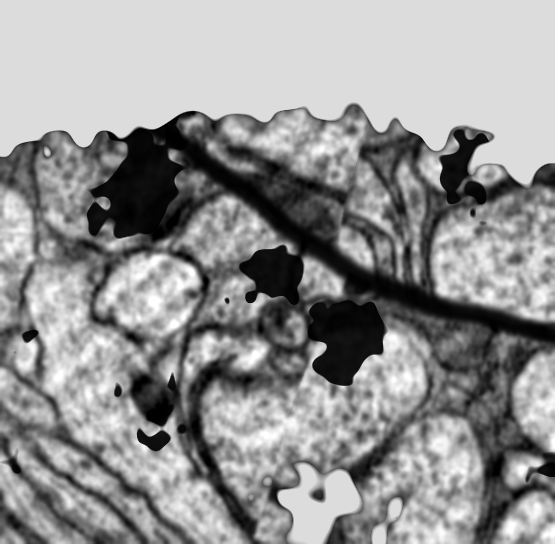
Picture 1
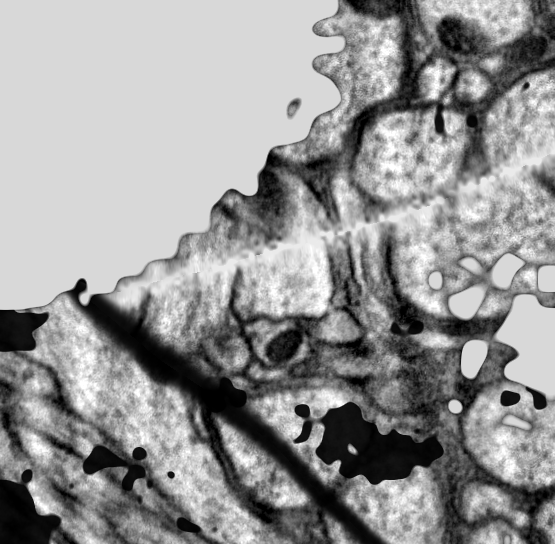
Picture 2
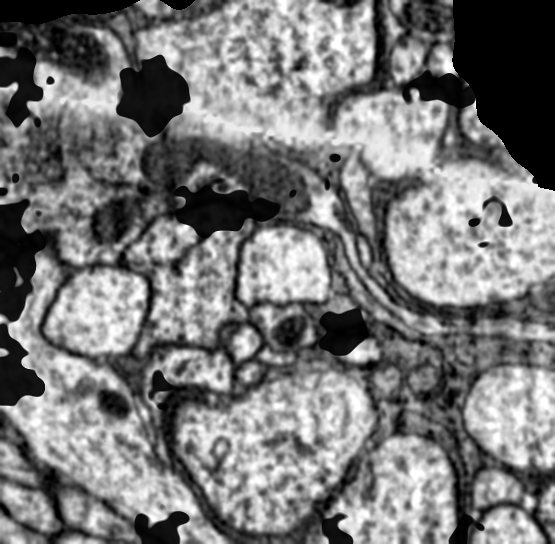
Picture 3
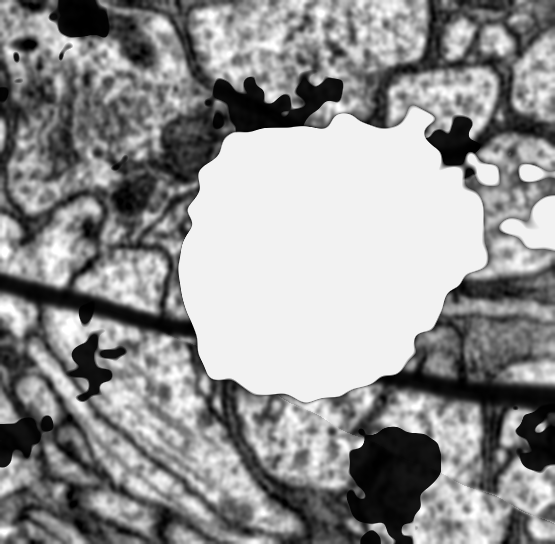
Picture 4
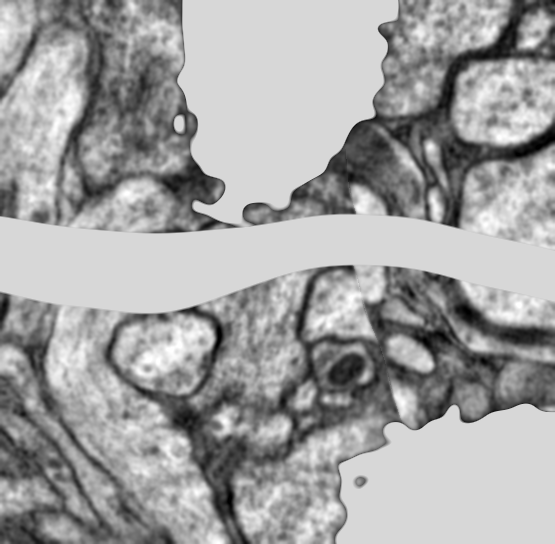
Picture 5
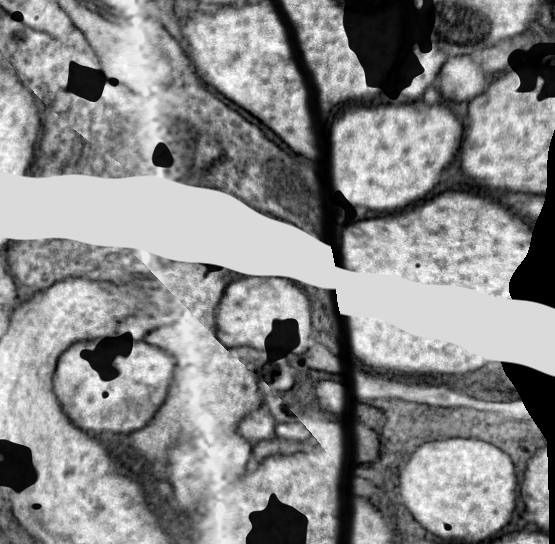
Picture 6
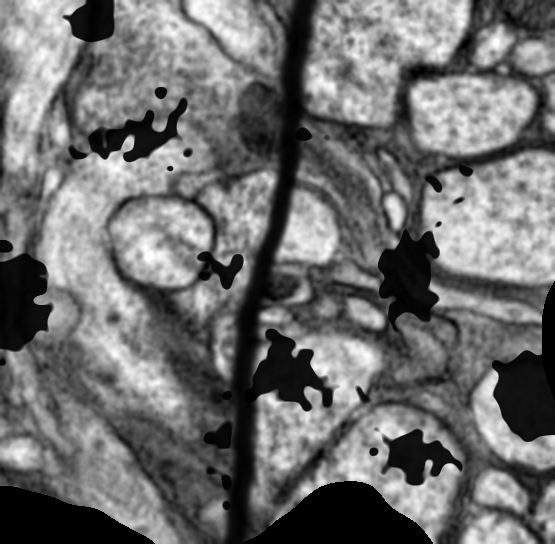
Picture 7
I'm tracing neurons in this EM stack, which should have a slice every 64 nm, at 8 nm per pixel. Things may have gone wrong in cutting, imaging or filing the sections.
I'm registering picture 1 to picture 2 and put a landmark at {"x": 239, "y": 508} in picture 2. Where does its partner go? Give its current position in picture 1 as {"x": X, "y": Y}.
{"x": 241, "y": 538}

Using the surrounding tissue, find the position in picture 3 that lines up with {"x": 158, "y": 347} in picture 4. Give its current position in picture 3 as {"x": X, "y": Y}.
{"x": 103, "y": 394}

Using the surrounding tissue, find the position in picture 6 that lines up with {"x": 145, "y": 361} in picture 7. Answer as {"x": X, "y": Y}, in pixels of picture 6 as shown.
{"x": 106, "y": 511}

